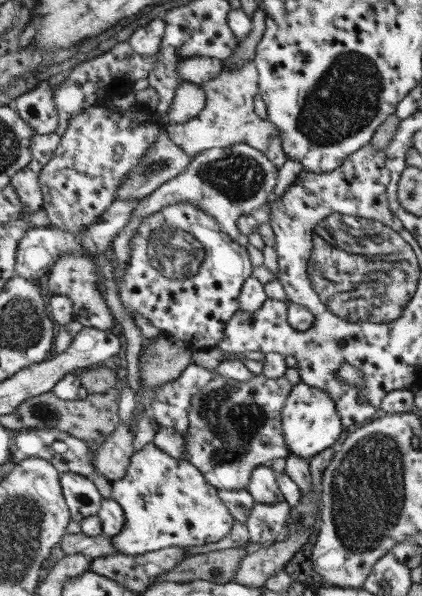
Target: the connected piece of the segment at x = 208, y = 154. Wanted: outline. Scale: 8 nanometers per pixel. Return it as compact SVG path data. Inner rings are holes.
M245 143L200 152L192 157L189 166L181 175L168 180L140 202L130 221L119 231L111 244L113 267L123 271L128 268L133 258L133 239L143 219L166 206L183 201L211 213L220 222L223 232L229 233L239 244L250 243L250 235L246 235L239 228L239 219L260 209L268 201L277 184L278 166L266 153Z

